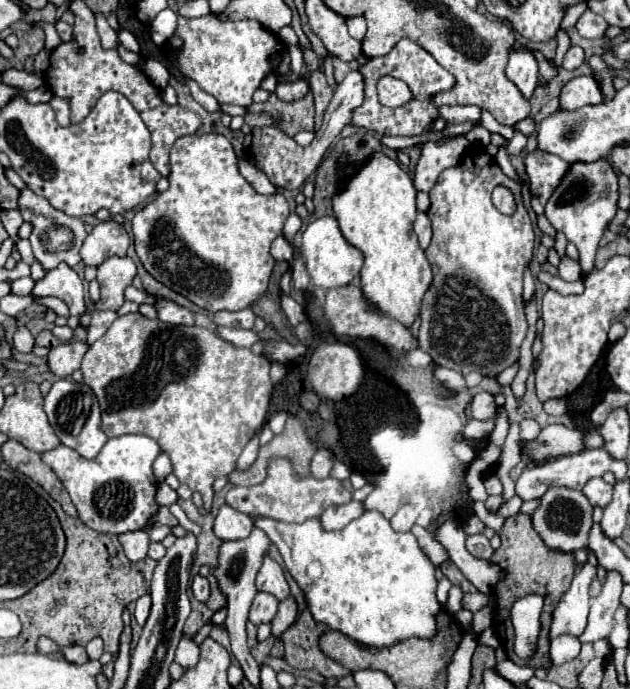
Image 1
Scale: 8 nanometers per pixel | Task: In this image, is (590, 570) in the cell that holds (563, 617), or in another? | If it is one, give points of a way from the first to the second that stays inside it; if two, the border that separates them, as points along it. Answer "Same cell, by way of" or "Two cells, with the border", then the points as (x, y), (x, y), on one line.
Same cell, by way of (575, 586)

